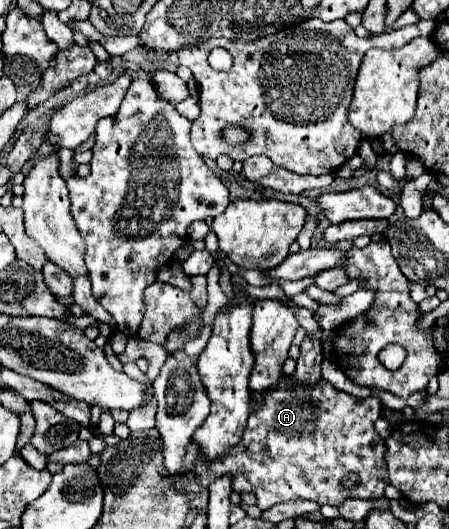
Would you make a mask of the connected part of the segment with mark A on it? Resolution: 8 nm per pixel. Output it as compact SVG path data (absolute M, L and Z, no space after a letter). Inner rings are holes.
M283 377L273 391L265 391L261 401L251 403L251 421L243 433L243 439L229 455L221 455L217 463L195 463L193 475L201 487L209 487L213 479L221 479L221 475L233 475L233 491L235 493L255 493L257 507L269 509L281 501L291 499L309 499L319 505L339 507L349 497L359 499L379 499L383 497L383 489L389 485L389 473L385 471L385 441L375 431L375 421L381 415L381 401L375 397L359 399L349 393L335 389L329 381L319 379L313 387L301 387L301 383ZM355 473L359 475L359 483L353 489L343 485L343 477Z

